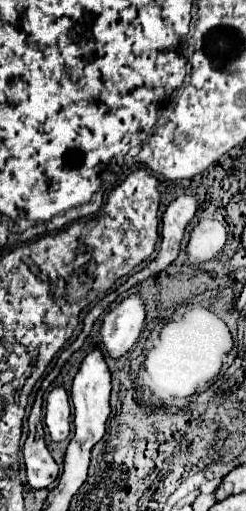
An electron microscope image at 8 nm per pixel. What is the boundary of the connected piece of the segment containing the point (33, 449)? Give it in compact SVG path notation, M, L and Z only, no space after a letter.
M35 402L29 416L29 436L23 446L23 458L27 466L27 484L33 490L49 488L57 480L57 464L51 458L45 440L43 440L43 424L41 424L41 402Z

